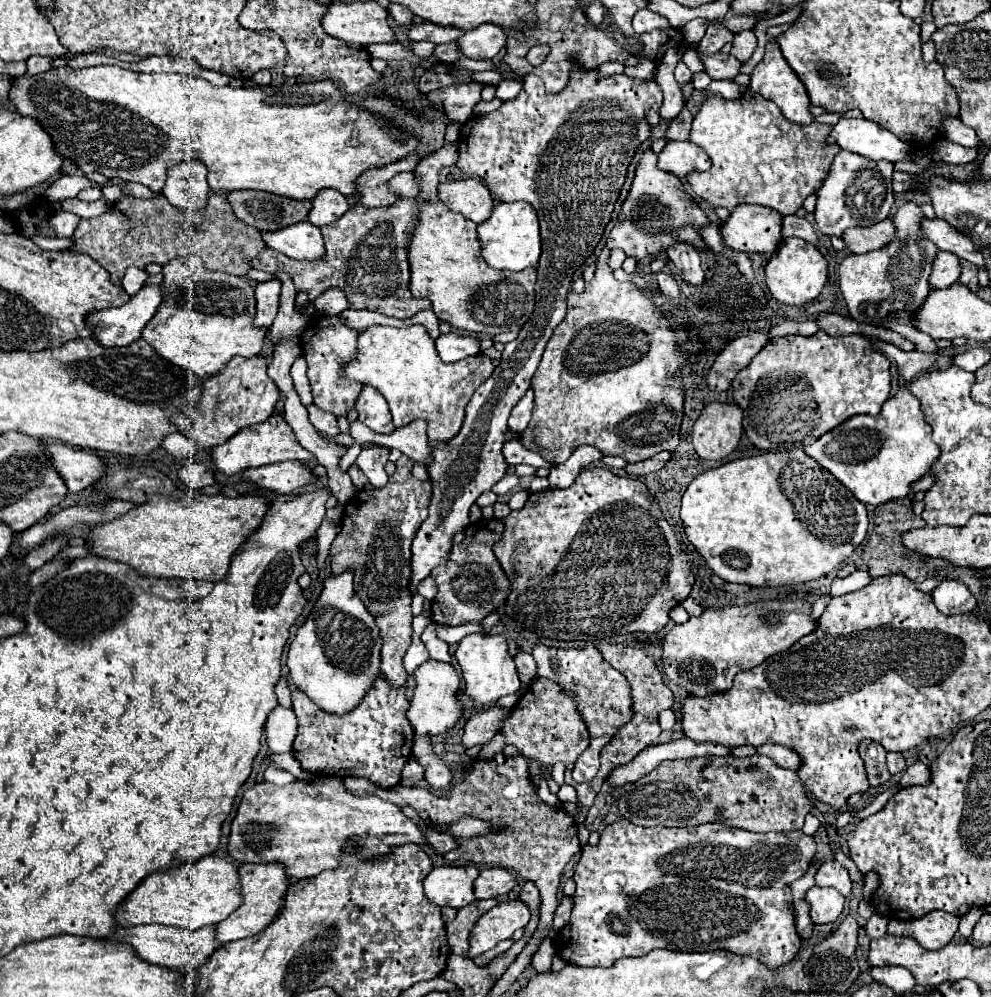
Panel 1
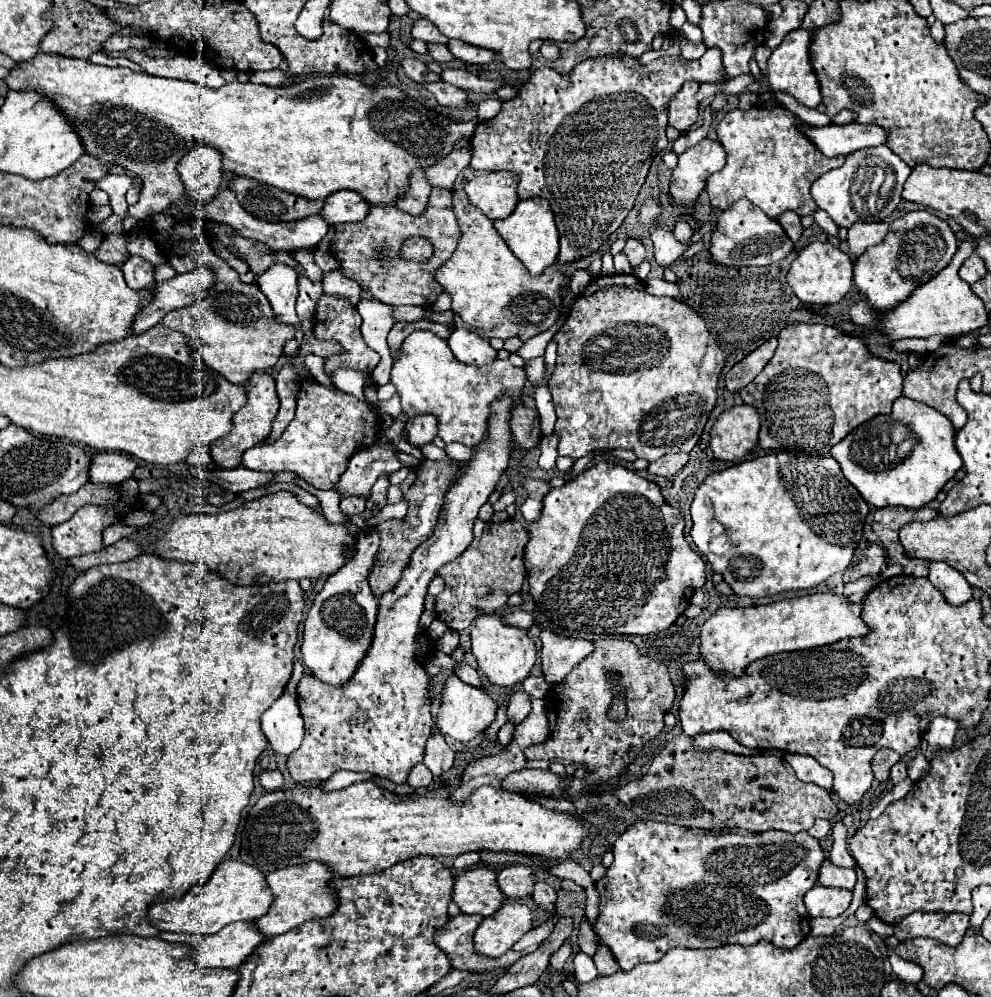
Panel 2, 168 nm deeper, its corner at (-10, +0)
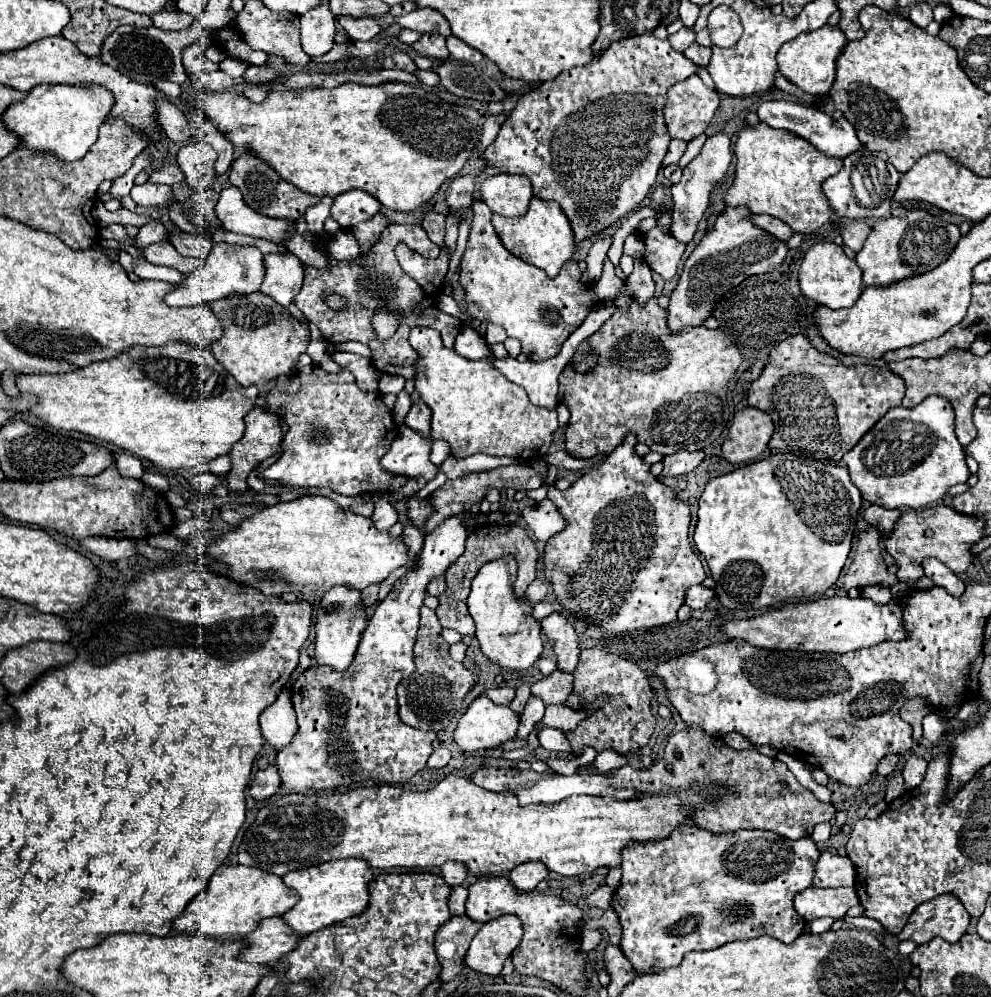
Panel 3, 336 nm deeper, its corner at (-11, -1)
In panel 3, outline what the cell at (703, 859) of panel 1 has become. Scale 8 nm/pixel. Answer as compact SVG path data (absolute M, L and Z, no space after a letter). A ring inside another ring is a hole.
M690 824L676 828L676 832L672 832L672 836L668 836L660 842L630 844L622 856L622 886L614 892L614 898L612 898L612 908L616 910L616 914L622 922L620 948L622 948L624 956L632 962L632 966L638 974L652 974L652 972L662 972L666 968L680 964L686 952L714 950L714 948L724 946L734 940L748 940L748 938L758 938L758 936L768 934L784 944L790 944L802 934L802 930L806 926L806 922L800 920L800 916L796 916L796 910L792 908L792 900L794 900L796 892L802 892L812 884L812 864L816 864L818 856L820 856L820 852L818 852L816 844L812 842L812 838L788 840L788 838L782 838L780 834L774 834L768 830L736 830L736 832L728 832L728 834L712 834L708 830L702 830L702 828L690 826Z

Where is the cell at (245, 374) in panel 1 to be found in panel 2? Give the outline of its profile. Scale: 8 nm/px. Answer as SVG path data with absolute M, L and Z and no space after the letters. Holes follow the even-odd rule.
M255 371L245 383L245 391L247 391L247 403L233 415L231 433L225 435L223 439L211 443L213 461L223 469L235 469L237 465L241 465L243 451L247 447L253 447L255 443L261 443L263 439L267 439L267 435L271 433L271 423L279 411L279 397L275 391L275 379L269 373Z

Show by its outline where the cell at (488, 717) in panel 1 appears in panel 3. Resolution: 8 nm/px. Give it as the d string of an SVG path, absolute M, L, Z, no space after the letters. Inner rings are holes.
M554 670L550 676L532 684L532 694L540 696L544 704L564 704L566 698L572 694L572 684L574 684L574 674Z

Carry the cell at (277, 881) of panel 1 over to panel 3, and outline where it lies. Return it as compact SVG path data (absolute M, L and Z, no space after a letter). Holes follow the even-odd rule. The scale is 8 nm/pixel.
M348 858L288 872L282 880L300 894L300 902L282 918L290 928L294 928L294 932L310 934L320 928L342 922L350 916L362 914L368 906L368 884L376 880L376 874L372 872L372 868L368 868L366 860Z

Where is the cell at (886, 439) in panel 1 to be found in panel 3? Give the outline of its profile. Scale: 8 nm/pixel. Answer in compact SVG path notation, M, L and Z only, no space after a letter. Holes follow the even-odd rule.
M928 396L914 408L890 408L884 418L844 456L852 482L862 492L862 498L880 504L884 508L924 508L940 500L954 484L962 484L970 478L966 466L966 454L954 434L954 410L946 398Z

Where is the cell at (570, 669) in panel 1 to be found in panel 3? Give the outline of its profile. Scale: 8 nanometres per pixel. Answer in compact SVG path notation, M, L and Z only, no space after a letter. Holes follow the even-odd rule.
M558 612L546 616L540 620L544 634L548 636L548 642L552 644L556 656L558 656L558 668L564 672L574 672L580 656L578 638L574 632L574 626Z

